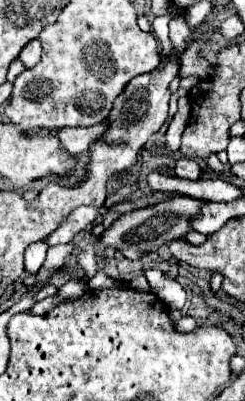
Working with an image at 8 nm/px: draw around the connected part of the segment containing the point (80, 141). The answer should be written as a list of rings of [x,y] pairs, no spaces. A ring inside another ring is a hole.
[[[97,123],[91,127],[83,127],[83,129],[61,127],[61,129],[55,129],[55,137],[61,141],[65,151],[79,155],[79,153],[87,151],[89,145],[103,135],[103,131],[105,131],[105,123]]]

